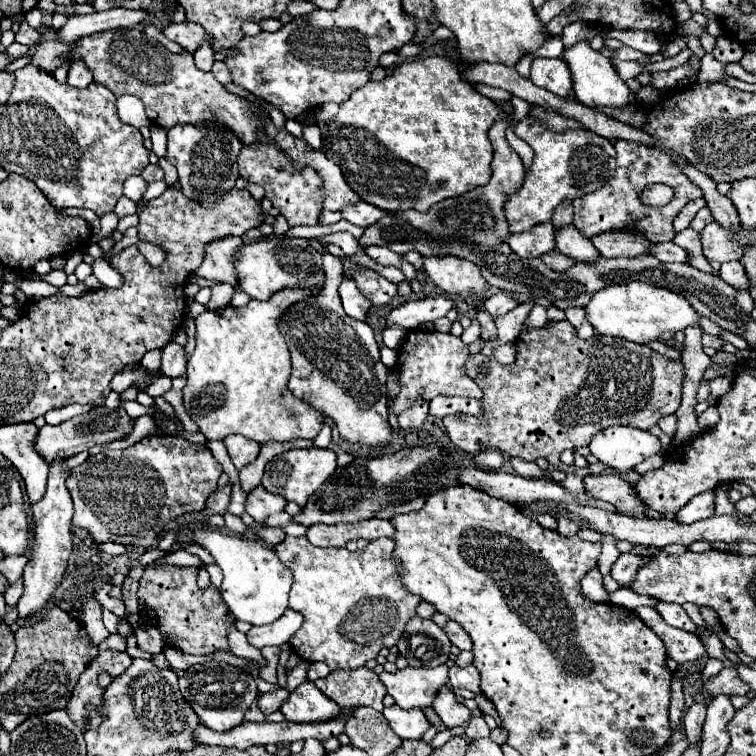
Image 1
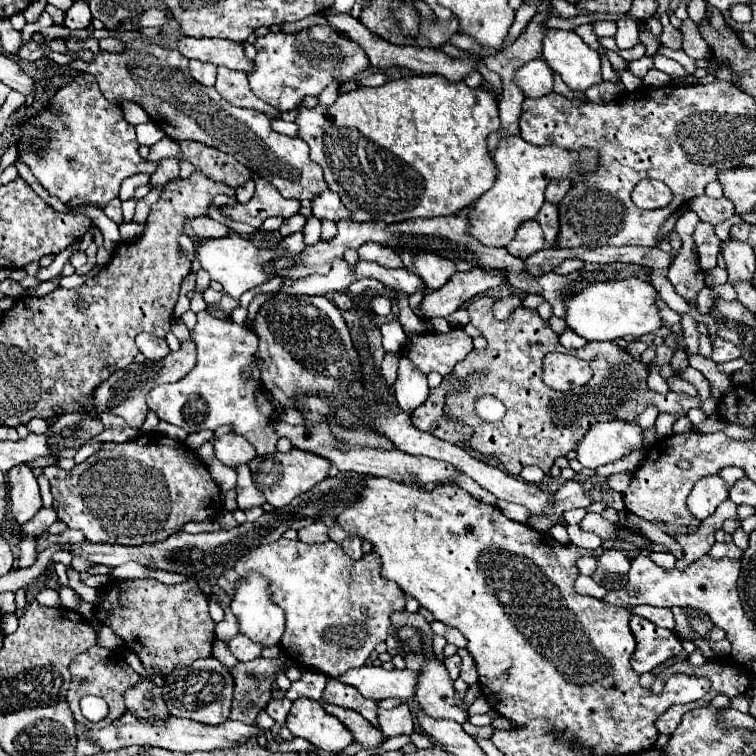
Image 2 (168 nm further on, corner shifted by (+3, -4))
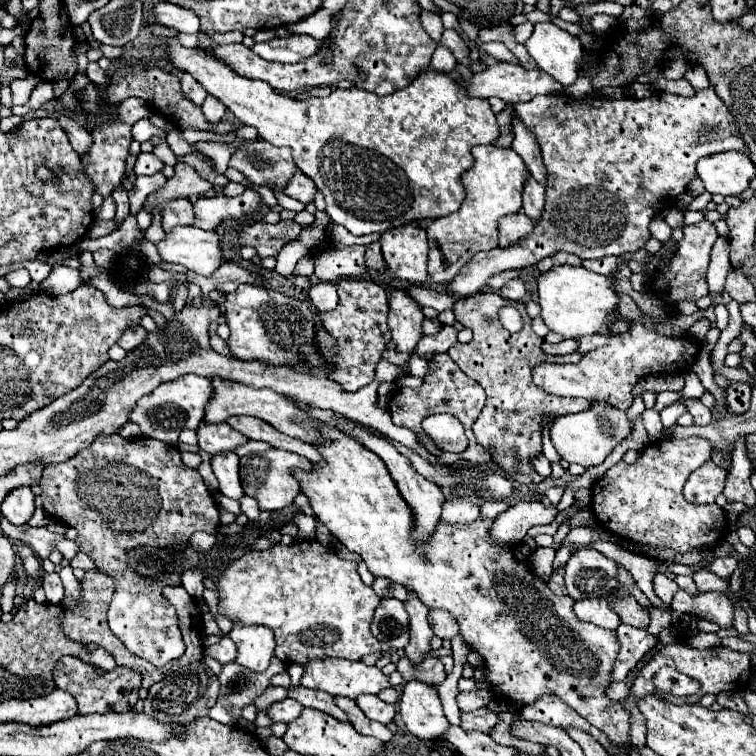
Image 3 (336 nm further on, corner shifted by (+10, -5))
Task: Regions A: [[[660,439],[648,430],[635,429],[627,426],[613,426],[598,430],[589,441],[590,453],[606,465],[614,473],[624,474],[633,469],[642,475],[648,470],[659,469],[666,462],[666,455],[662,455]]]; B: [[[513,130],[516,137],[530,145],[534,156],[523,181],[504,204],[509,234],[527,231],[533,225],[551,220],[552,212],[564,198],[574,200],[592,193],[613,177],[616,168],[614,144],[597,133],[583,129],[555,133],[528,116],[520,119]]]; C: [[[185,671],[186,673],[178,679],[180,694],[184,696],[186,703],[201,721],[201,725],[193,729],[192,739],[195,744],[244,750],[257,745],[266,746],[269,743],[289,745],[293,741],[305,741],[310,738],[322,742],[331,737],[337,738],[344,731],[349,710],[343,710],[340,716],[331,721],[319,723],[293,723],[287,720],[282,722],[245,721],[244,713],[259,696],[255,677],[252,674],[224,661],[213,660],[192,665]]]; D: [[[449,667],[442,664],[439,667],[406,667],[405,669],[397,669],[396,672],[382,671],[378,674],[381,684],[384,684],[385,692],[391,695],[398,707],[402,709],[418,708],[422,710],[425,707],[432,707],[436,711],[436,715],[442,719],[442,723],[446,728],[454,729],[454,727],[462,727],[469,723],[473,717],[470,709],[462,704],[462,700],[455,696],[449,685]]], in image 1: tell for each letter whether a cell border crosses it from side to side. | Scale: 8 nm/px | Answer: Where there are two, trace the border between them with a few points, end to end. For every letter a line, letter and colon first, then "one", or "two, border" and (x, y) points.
A: two, border (660, 453), (657, 452), (644, 458), (634, 469)
B: one
C: two, border (244, 720), (223, 731), (215, 730), (203, 723), (201, 724)
D: two, border (448, 685), (442, 685), (435, 692), (431, 705)

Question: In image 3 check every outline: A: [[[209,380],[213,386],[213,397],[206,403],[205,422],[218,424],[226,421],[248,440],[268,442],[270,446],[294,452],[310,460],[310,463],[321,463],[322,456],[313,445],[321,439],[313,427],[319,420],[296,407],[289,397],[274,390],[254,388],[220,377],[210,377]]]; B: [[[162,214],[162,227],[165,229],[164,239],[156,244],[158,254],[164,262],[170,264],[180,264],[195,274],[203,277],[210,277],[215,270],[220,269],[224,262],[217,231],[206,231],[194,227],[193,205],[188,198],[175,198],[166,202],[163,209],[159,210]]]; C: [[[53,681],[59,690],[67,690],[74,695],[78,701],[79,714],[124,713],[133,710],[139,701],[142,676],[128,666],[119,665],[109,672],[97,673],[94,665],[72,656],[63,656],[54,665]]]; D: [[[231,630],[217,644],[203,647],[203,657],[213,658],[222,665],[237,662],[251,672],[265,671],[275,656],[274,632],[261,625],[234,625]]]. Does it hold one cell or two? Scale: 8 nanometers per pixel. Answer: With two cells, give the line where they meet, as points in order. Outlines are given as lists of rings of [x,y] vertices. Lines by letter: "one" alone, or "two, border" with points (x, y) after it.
A: two, border (224, 420), (234, 414), (253, 415), (267, 421), (275, 429), (312, 443)
B: two, border (192, 225), (175, 225), (165, 231)
C: one
D: two, border (229, 635), (228, 637), (236, 648), (234, 661)

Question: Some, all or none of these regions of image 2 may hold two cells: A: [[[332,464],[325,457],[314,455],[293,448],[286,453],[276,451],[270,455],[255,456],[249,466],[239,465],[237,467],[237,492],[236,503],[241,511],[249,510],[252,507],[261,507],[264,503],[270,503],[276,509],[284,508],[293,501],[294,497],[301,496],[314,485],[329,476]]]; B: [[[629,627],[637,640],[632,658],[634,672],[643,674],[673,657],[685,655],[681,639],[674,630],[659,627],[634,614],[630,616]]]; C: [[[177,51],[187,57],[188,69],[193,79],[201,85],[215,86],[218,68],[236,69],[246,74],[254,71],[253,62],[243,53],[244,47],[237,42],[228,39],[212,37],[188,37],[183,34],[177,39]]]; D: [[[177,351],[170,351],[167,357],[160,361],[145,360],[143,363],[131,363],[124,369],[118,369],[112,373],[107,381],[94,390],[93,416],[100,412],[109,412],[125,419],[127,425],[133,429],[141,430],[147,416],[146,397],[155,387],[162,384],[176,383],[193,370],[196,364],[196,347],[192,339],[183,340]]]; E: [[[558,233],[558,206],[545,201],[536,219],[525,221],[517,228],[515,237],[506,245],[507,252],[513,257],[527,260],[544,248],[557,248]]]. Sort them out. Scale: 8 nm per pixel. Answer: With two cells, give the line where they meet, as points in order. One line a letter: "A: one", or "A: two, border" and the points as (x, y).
A: two, border (249, 466), (254, 486), (266, 500)
B: one
C: two, border (190, 60), (207, 61), (218, 67)
D: one
E: two, border (536, 219), (543, 234), (546, 247)

